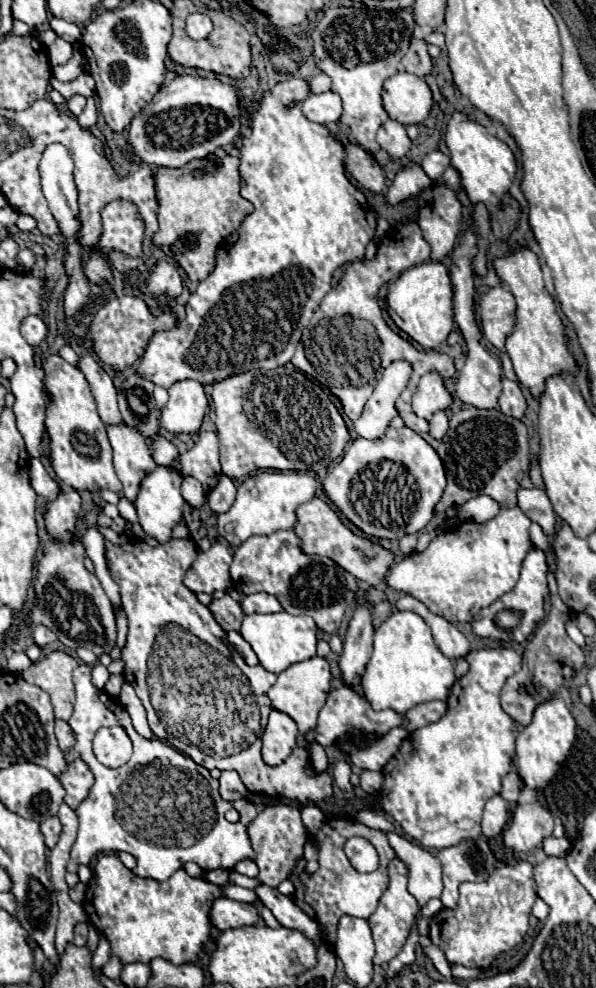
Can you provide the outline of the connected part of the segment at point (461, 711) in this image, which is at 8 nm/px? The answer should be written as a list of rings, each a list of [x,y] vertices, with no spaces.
[[[500,647],[500,649],[480,649],[474,653],[470,651],[466,661],[470,665],[470,671],[454,683],[447,699],[448,713],[438,723],[414,731],[402,743],[400,751],[384,767],[388,785],[384,785],[386,793],[382,789],[384,797],[378,797],[382,809],[410,837],[420,841],[424,847],[432,849],[444,849],[458,845],[460,841],[480,837],[484,803],[500,793],[500,781],[512,769],[514,741],[516,741],[514,721],[500,707],[500,689],[506,683],[506,679],[520,669],[522,657],[518,657],[518,653],[512,649]]]

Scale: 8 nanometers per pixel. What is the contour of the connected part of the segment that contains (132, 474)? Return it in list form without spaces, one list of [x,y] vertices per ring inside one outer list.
[[[108,425],[108,437],[114,449],[116,475],[124,485],[122,495],[134,503],[140,489],[140,481],[152,469],[156,469],[148,439],[128,425]]]

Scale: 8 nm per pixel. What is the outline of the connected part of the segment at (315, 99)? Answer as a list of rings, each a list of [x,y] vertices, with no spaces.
[[[326,91],[320,95],[310,95],[304,101],[302,111],[310,121],[316,121],[322,125],[332,125],[332,123],[338,123],[342,117],[342,101],[336,93]]]

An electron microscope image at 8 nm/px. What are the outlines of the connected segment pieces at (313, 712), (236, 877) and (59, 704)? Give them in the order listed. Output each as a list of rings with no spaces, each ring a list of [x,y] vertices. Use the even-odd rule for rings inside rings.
[[[312,657],[312,659],[306,659],[306,661],[300,661],[300,663],[290,665],[288,669],[284,669],[278,675],[278,681],[268,691],[272,709],[290,715],[296,721],[298,731],[302,735],[308,735],[312,729],[316,729],[318,713],[324,707],[326,697],[330,693],[330,679],[332,679],[330,665],[322,657]]]
[[[274,805],[266,807],[258,813],[258,817],[248,825],[248,835],[252,841],[252,847],[256,851],[256,865],[260,869],[256,879],[248,879],[236,871],[230,873],[228,883],[236,883],[246,889],[254,889],[256,885],[268,885],[268,887],[278,887],[282,881],[288,879],[288,873],[292,873],[292,865],[302,857],[302,849],[306,843],[306,829],[300,819],[300,809],[292,805]]]
[[[52,651],[42,661],[32,663],[22,677],[28,683],[42,687],[54,705],[56,719],[70,719],[72,705],[74,705],[74,683],[72,671],[76,669],[78,661],[70,657],[66,651]]]

